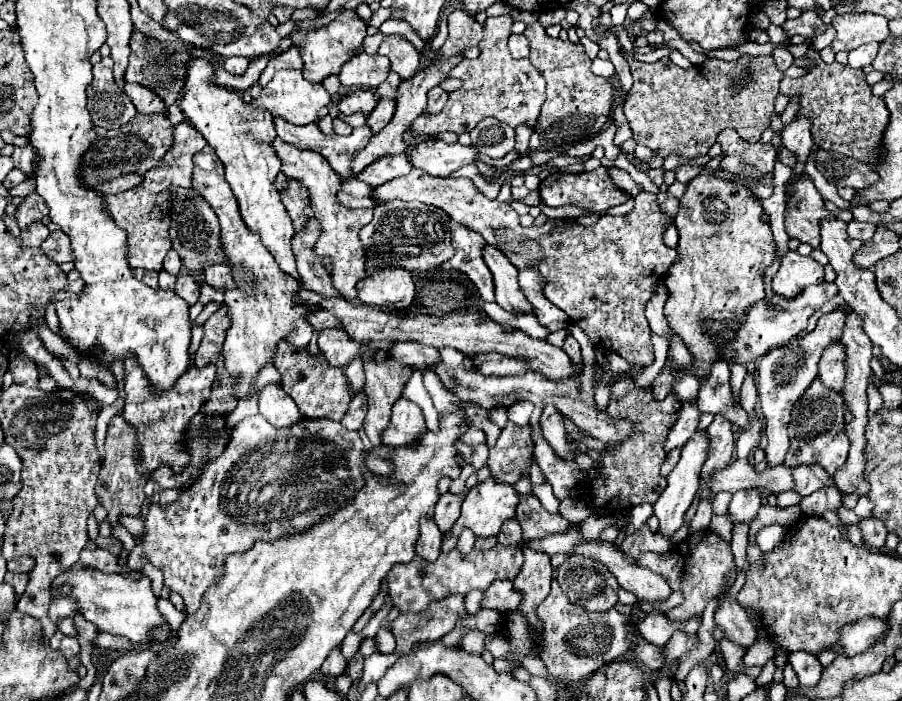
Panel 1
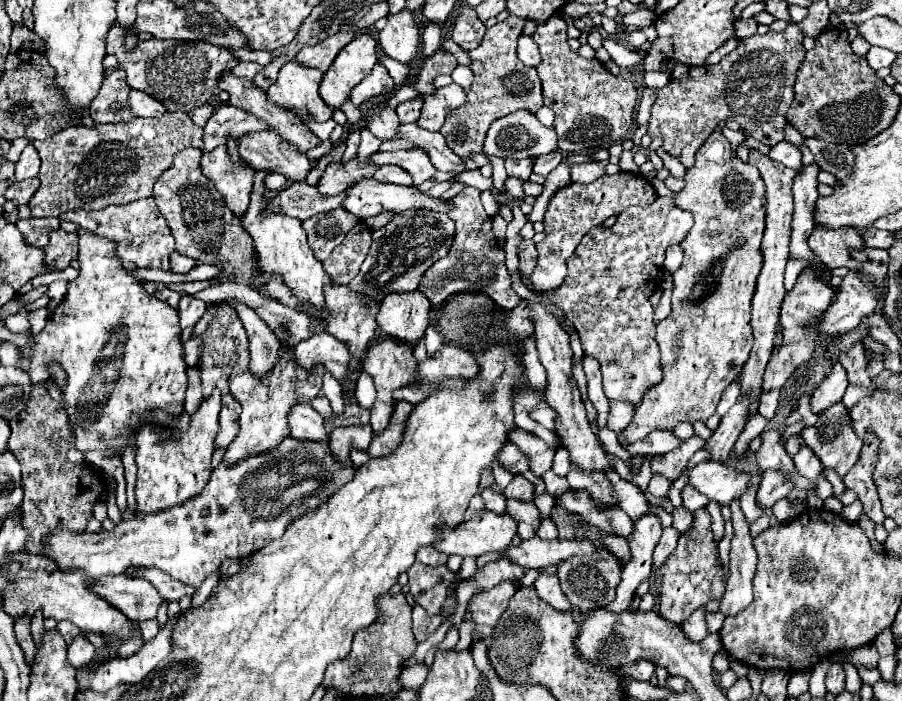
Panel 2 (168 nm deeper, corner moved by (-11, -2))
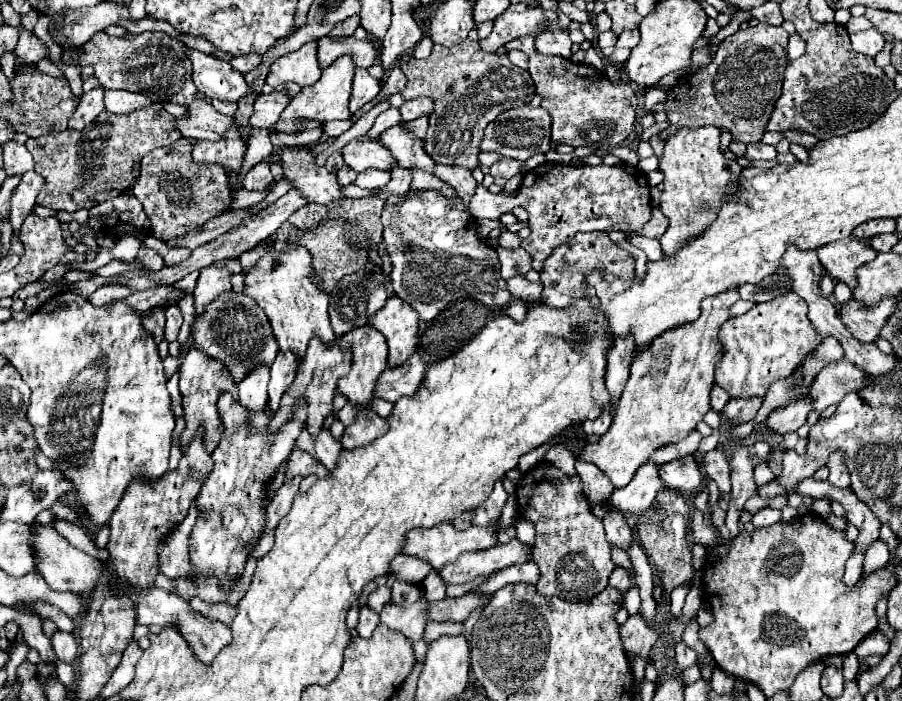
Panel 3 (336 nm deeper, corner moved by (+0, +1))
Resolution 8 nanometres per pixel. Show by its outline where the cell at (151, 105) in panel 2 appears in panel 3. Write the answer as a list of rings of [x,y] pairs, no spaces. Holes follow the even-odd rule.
[[[106,91],[104,105],[110,113],[132,113],[136,109],[148,107],[152,101],[144,95],[130,93],[130,91]]]

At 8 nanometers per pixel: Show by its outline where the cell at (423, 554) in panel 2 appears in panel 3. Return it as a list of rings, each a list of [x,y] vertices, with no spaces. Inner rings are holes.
[[[398,553],[392,559],[390,571],[406,583],[420,583],[432,571],[432,565],[428,565],[428,561],[420,561],[420,557],[408,557],[406,553]]]

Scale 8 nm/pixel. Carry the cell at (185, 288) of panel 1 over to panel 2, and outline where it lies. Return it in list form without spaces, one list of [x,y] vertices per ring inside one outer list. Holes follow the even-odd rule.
[[[181,296],[181,302],[179,302],[179,324],[181,328],[187,328],[187,326],[195,326],[195,322],[205,314],[207,310],[207,304],[197,300],[195,296]]]

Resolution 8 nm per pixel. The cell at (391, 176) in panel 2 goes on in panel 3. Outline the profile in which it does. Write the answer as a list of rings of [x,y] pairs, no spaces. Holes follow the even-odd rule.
[[[366,169],[366,171],[358,173],[354,183],[362,189],[380,189],[380,187],[390,183],[390,173],[382,171],[382,169],[378,169],[378,171],[376,169]]]

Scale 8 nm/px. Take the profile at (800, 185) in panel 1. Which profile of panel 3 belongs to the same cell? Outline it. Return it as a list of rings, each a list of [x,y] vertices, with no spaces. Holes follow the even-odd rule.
[[[856,237],[844,241],[834,241],[832,245],[822,245],[816,249],[822,267],[832,275],[832,279],[844,281],[850,289],[856,287],[856,269],[876,257],[876,251]]]

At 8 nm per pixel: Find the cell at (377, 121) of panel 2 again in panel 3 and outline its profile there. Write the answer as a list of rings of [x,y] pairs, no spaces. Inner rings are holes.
[[[394,125],[394,127],[386,129],[378,141],[386,149],[392,151],[392,155],[396,157],[396,161],[402,167],[406,167],[406,169],[422,167],[430,173],[434,171],[434,161],[424,151],[424,143],[418,137],[412,137],[412,133],[408,133],[408,129],[404,129],[404,125]]]

